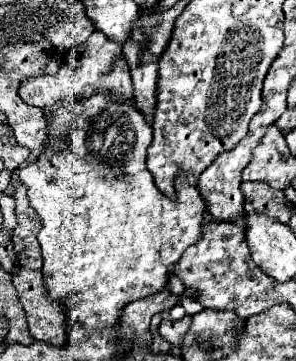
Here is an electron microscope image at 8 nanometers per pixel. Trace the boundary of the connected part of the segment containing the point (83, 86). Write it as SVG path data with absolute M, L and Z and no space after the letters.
M94 31L92 37L70 49L64 57L64 63L60 65L58 73L54 75L38 75L26 83L20 85L20 97L28 105L40 107L40 109L50 109L58 101L72 97L72 99L86 99L92 97L94 93L106 93L108 101L132 101L132 81L130 81L130 71L122 55L122 45L108 41L104 33Z

